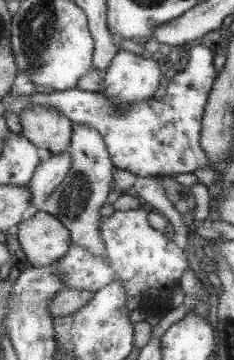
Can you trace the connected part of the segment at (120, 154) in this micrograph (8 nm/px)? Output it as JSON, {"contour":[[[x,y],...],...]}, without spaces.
{"contour":[[[197,42],[190,44],[189,53],[190,62],[188,62],[188,67],[182,69],[178,75],[175,75],[171,81],[166,83],[167,94],[161,100],[155,100],[152,97],[140,103],[132,103],[130,108],[124,108],[124,111],[120,112],[103,92],[89,92],[76,87],[66,91],[51,93],[34,91],[29,95],[31,102],[28,104],[28,108],[32,108],[32,105],[46,105],[46,108],[54,108],[54,110],[66,116],[73,125],[94,127],[95,130],[98,130],[103,135],[115,167],[132,171],[139,177],[194,173],[199,167],[210,167],[213,169],[213,163],[211,163],[202,149],[200,132],[207,99],[212,84],[218,75],[213,64],[215,55],[208,47]]]}

